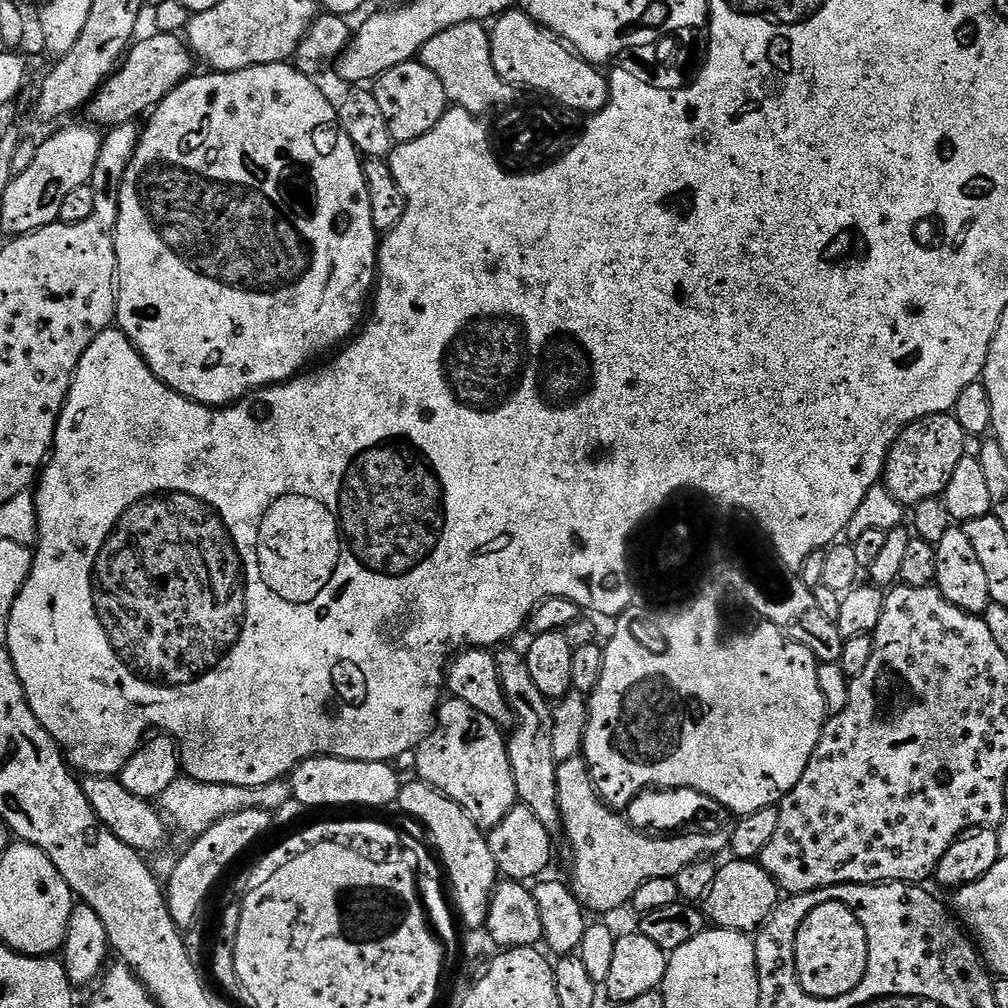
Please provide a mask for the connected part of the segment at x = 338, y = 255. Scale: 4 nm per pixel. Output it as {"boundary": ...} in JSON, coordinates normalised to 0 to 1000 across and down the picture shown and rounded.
{"boundary":[[[283,62],[283,63],[277,63],[277,63],[264,63],[264,64],[256,64],[256,65],[252,65],[252,66],[251,66],[251,67],[245,67],[245,68],[244,68],[244,69],[236,69],[236,70],[235,70],[235,71],[210,71],[210,72],[209,72],[209,74],[207,74],[207,76],[208,76],[208,77],[207,77],[207,79],[205,79],[205,77],[204,77],[204,76],[202,76],[202,75],[197,75],[197,73],[191,73],[191,74],[189,74],[189,75],[188,75],[188,76],[187,76],[187,78],[186,78],[186,79],[183,79],[183,80],[181,80],[181,82],[179,82],[179,84],[177,84],[177,86],[176,86],[176,87],[174,87],[174,89],[172,89],[172,90],[171,90],[171,91],[170,91],[170,92],[169,92],[169,93],[165,93],[165,94],[164,94],[164,95],[163,95],[163,99],[162,99],[162,101],[161,101],[161,102],[160,102],[160,103],[157,103],[157,104],[155,104],[155,106],[154,106],[154,107],[152,107],[152,108],[151,108],[151,110],[150,110],[150,112],[149,112],[149,114],[148,114],[148,115],[147,115],[147,116],[146,116],[146,119],[147,119],[147,118],[148,118],[148,119],[147,119],[147,124],[146,124],[146,123],[145,123],[145,122],[144,122],[144,123],[143,123],[143,124],[142,124],[142,127],[141,127],[141,130],[140,130],[140,133],[139,133],[139,138],[138,138],[138,139],[136,139],[136,141],[135,141],[135,146],[134,146],[134,147],[132,147],[132,149],[131,149],[131,156],[129,156],[129,157],[128,157],[128,159],[127,159],[127,167],[126,167],[126,169],[124,169],[124,171],[123,171],[123,176],[122,176],[122,177],[121,177],[121,185],[120,185],[120,186],[119,186],[119,199],[118,199],[118,200],[117,200],[117,220],[116,220],[116,221],[115,221],[115,315],[114,315],[114,320],[115,320],[115,321],[116,321],[116,322],[117,322],[117,324],[118,324],[118,326],[119,326],[119,328],[121,328],[121,329],[123,329],[123,330],[124,330],[124,331],[125,331],[125,335],[126,335],[126,336],[127,336],[127,337],[128,337],[128,339],[129,339],[129,340],[130,340],[130,341],[131,341],[131,342],[133,342],[133,343],[134,343],[134,344],[135,344],[135,345],[136,345],[136,347],[137,347],[137,348],[138,348],[138,349],[139,349],[139,353],[140,353],[140,355],[141,355],[141,356],[143,356],[143,358],[145,358],[145,359],[146,359],[146,361],[147,361],[147,365],[148,365],[148,367],[149,367],[149,368],[150,368],[150,369],[152,369],[152,370],[153,370],[153,371],[154,371],[154,372],[155,372],[155,374],[156,374],[156,375],[157,375],[157,376],[158,376],[158,377],[159,377],[159,378],[160,378],[160,379],[162,379],[162,381],[164,381],[164,382],[165,382],[165,383],[169,383],[169,384],[170,384],[170,385],[172,385],[172,386],[173,386],[173,387],[174,387],[174,388],[175,388],[175,389],[176,389],[176,390],[177,390],[177,391],[181,391],[181,392],[182,392],[182,393],[184,393],[184,394],[185,394],[185,395],[188,395],[188,396],[189,396],[189,397],[191,397],[191,398],[192,398],[192,399],[196,399],[196,400],[197,400],[197,401],[205,401],[205,402],[207,402],[207,403],[225,403],[225,402],[228,402],[228,401],[233,401],[233,400],[234,400],[234,398],[235,398],[235,397],[239,397],[239,395],[240,395],[240,394],[241,394],[241,393],[244,393],[244,392],[246,392],[246,390],[248,390],[248,389],[252,389],[252,388],[254,388],[254,386],[256,386],[256,385],[267,385],[267,384],[268,384],[268,383],[269,383],[269,382],[270,382],[270,381],[280,381],[280,380],[282,380],[282,378],[284,378],[284,377],[289,377],[289,376],[290,376],[290,374],[291,374],[291,373],[297,373],[297,372],[299,372],[299,370],[301,370],[301,369],[302,369],[302,368],[303,368],[303,366],[305,366],[305,365],[306,365],[306,364],[307,364],[307,362],[306,362],[306,363],[305,363],[305,361],[306,361],[306,360],[308,360],[308,359],[309,359],[309,357],[310,357],[310,356],[312,356],[312,355],[313,355],[313,353],[317,353],[317,352],[319,352],[319,351],[320,351],[320,349],[321,349],[321,348],[323,348],[323,347],[324,347],[324,345],[329,345],[329,344],[331,344],[331,345],[330,345],[330,346],[332,346],[332,345],[333,345],[333,344],[334,344],[334,343],[337,343],[337,342],[340,342],[340,341],[341,341],[341,340],[342,340],[342,338],[344,338],[344,337],[345,337],[345,336],[346,336],[346,334],[348,334],[348,333],[349,333],[349,332],[350,332],[350,330],[352,330],[352,329],[353,329],[353,328],[354,328],[354,326],[356,326],[356,325],[357,325],[357,324],[358,324],[358,321],[359,321],[359,314],[360,314],[360,313],[361,313],[361,313],[362,313],[362,310],[363,310],[363,307],[364,307],[364,306],[365,306],[365,305],[366,305],[366,302],[367,302],[367,295],[368,295],[368,294],[369,294],[369,293],[370,293],[370,290],[371,290],[371,283],[372,283],[372,280],[373,280],[373,271],[374,271],[374,268],[373,268],[373,255],[374,255],[374,253],[375,253],[375,231],[374,231],[374,228],[373,228],[373,225],[372,225],[372,224],[371,224],[371,216],[367,216],[367,192],[363,192],[363,177],[362,177],[362,176],[361,176],[361,164],[360,164],[360,162],[359,162],[359,156],[358,156],[358,154],[357,154],[357,152],[356,152],[356,151],[354,151],[354,150],[353,150],[353,146],[352,146],[352,145],[351,145],[351,141],[347,141],[347,137],[343,137],[343,133],[342,133],[342,132],[341,132],[341,130],[340,130],[340,129],[339,129],[339,125],[338,125],[338,124],[337,124],[337,123],[336,123],[336,122],[335,122],[335,121],[334,121],[334,119],[333,119],[333,103],[332,103],[332,102],[330,102],[330,100],[328,100],[328,101],[327,101],[327,100],[325,100],[325,95],[324,95],[324,93],[323,93],[323,92],[321,92],[321,91],[320,91],[320,89],[319,89],[319,88],[317,88],[317,87],[316,87],[316,85],[315,85],[315,84],[313,84],[313,82],[314,82],[314,80],[313,80],[313,79],[313,79],[313,78],[311,78],[311,76],[309,76],[309,75],[305,75],[305,74],[304,74],[304,73],[300,73],[300,72],[299,72],[299,71],[298,71],[298,70],[297,70],[297,69],[295,69],[295,67],[294,67],[294,66],[293,66],[293,65],[291,65],[291,64],[290,64],[290,63],[289,63],[289,63],[286,63],[286,62]]]}

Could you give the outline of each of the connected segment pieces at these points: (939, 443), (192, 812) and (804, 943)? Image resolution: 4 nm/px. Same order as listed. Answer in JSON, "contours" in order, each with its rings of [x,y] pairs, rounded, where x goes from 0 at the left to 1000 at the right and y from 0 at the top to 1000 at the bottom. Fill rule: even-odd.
{"contours":[[[[928,409],[911,415],[887,435],[877,459],[875,479],[892,500],[907,502],[920,492],[933,492],[954,458],[957,429],[944,409]]],[[[180,772],[169,776],[169,780],[165,780],[165,784],[157,792],[162,809],[170,814],[173,821],[173,816],[175,816],[176,823],[184,825],[187,831],[198,829],[204,823],[208,823],[208,819],[212,819],[228,808],[236,808],[240,804],[252,804],[253,802],[274,808],[277,807],[277,802],[282,802],[285,798],[290,797],[290,779],[285,773],[273,774],[271,778],[264,780],[241,782],[240,780],[205,778],[199,774]]],[[[821,893],[797,912],[789,929],[789,958],[798,984],[813,992],[834,989],[855,974],[861,965],[862,936],[859,923],[841,897]]]]}

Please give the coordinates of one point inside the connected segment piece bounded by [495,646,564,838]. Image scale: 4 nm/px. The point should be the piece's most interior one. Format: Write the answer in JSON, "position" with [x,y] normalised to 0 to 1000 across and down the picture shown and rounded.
{"position":[528,741]}

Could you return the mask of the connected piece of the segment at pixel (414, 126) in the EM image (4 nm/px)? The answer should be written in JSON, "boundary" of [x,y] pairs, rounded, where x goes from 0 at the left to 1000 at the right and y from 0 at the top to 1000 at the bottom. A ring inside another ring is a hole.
{"boundary":[[[416,59],[404,60],[374,75],[371,80],[371,90],[375,97],[375,106],[387,125],[387,133],[393,143],[402,143],[411,137],[419,137],[444,110],[446,104],[442,89],[438,89],[438,81],[435,76],[423,69]]]}

